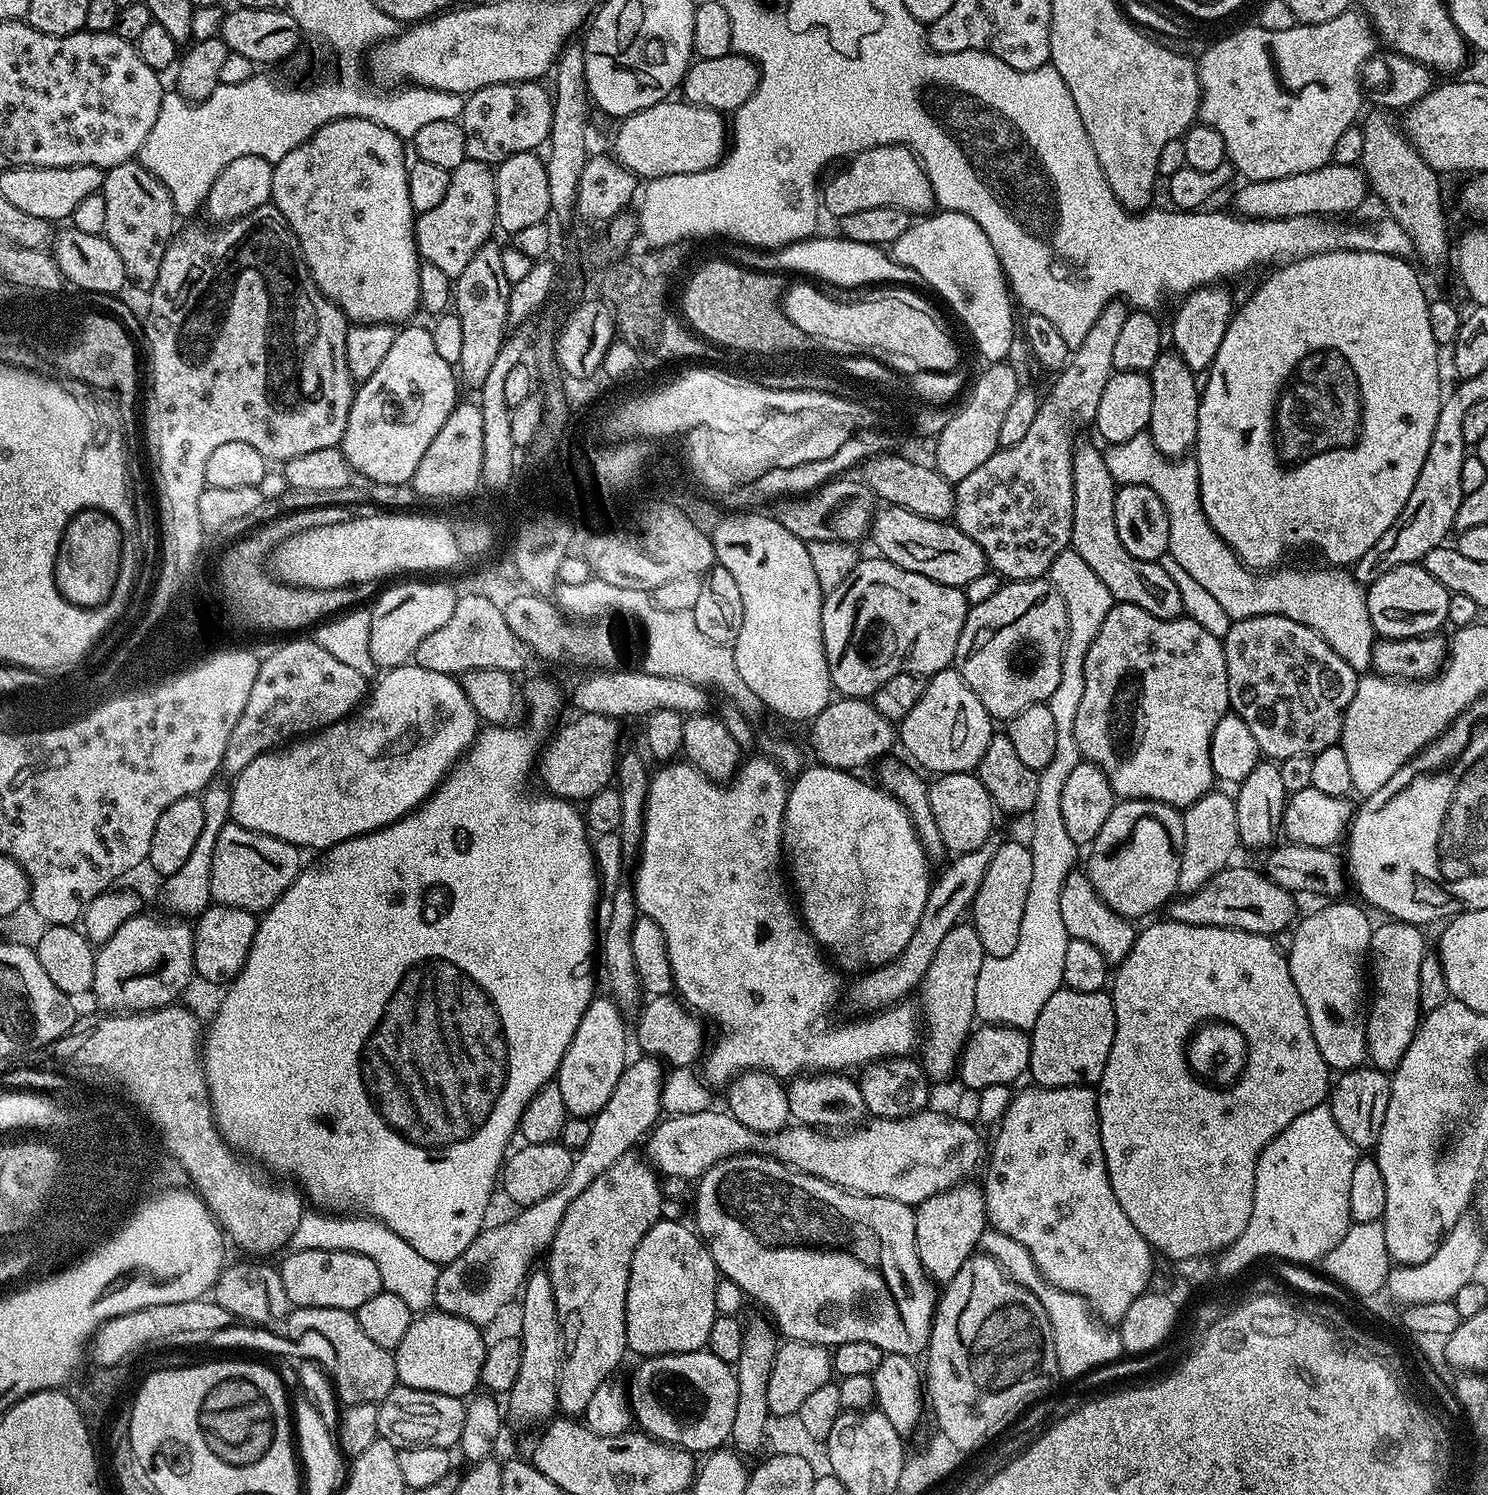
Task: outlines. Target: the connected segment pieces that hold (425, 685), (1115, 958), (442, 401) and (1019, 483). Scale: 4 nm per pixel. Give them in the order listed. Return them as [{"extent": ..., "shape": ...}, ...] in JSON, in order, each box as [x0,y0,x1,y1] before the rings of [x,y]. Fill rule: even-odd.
[{"extent":[230,662,482,850],"shape":[[[409,662],[400,664],[397,668],[387,669],[376,682],[377,684],[374,684],[371,691],[367,693],[366,699],[357,707],[356,711],[345,716],[337,724],[322,728],[319,732],[311,733],[303,738],[293,739],[283,746],[273,748],[271,752],[263,752],[258,758],[254,758],[254,762],[250,762],[250,766],[246,766],[246,770],[239,772],[230,784],[232,789],[231,823],[242,826],[246,830],[254,830],[279,840],[285,840],[295,844],[301,850],[307,850],[307,848],[323,850],[332,848],[338,842],[346,842],[350,838],[373,832],[396,820],[401,820],[403,816],[407,816],[412,809],[417,808],[422,801],[426,800],[429,794],[443,782],[445,776],[456,767],[461,757],[467,753],[464,751],[475,742],[476,736],[478,740],[482,721],[477,716],[470,698],[464,693],[464,688],[456,676],[447,676],[438,670],[426,670],[414,662]]]},{"extent":[1062,870,1138,965],"shape":[[[1074,870],[1066,878],[1062,886],[1062,922],[1066,925],[1069,937],[1082,942],[1090,942],[1090,946],[1095,946],[1102,953],[1102,958],[1106,958],[1109,965],[1119,965],[1120,961],[1130,954],[1138,935],[1138,928],[1133,921],[1124,916],[1120,916],[1094,890],[1090,882],[1087,871]]]},{"extent":[339,326,458,484],"shape":[[[404,326],[397,331],[394,338],[394,346],[390,346],[390,351],[386,354],[386,359],[378,366],[378,370],[374,370],[374,374],[370,374],[370,378],[363,381],[355,389],[352,405],[350,406],[350,418],[346,422],[346,430],[344,437],[339,442],[339,447],[342,449],[344,457],[348,459],[348,464],[351,466],[353,473],[365,476],[366,481],[373,484],[380,483],[396,483],[407,484],[411,481],[414,470],[418,470],[418,462],[422,462],[422,454],[426,454],[427,448],[430,447],[430,442],[434,442],[434,434],[438,434],[438,430],[442,430],[442,422],[446,422],[446,418],[450,418],[450,414],[454,410],[454,406],[458,403],[458,395],[456,396],[456,384],[458,388],[458,376],[454,371],[453,365],[446,362],[446,358],[441,358],[438,355],[438,349],[434,346],[434,338],[431,331],[427,327],[424,328],[408,328],[412,326]]]},{"extent":[954,300,1130,581],"shape":[[[1112,300],[1090,328],[1090,334],[1075,345],[1068,364],[1055,377],[1052,389],[1040,402],[1038,414],[1030,430],[1022,437],[1018,446],[999,448],[978,470],[966,474],[955,485],[954,523],[982,550],[988,559],[988,567],[1005,581],[1038,580],[1047,577],[1050,566],[1058,554],[1062,554],[1072,543],[1072,519],[1074,518],[1074,478],[1072,477],[1072,454],[1076,451],[1078,437],[1076,428],[1084,428],[1095,421],[1098,401],[1102,390],[1110,382],[1114,371],[1114,346],[1122,326],[1126,323],[1130,308],[1125,301]]]}]

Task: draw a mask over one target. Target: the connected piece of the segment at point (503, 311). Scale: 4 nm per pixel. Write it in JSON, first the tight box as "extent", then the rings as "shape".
{"extent":[451,242,512,390],"shape":[[[496,242],[481,246],[474,258],[454,278],[451,299],[454,311],[462,322],[462,358],[458,365],[458,376],[472,390],[479,390],[498,359],[498,350],[502,350],[504,338],[509,331],[508,311],[512,283],[506,278],[506,269],[502,266],[503,251]]]}

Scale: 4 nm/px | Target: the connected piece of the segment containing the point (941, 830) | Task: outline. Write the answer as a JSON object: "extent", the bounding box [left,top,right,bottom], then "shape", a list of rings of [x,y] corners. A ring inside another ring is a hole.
{"extent":[928,772,993,853],"shape":[[[945,772],[929,783],[928,793],[930,810],[934,810],[934,822],[938,822],[938,834],[942,834],[942,842],[949,853],[978,850],[978,846],[982,846],[993,835],[992,799],[986,786],[982,786],[979,775],[972,772]]]}

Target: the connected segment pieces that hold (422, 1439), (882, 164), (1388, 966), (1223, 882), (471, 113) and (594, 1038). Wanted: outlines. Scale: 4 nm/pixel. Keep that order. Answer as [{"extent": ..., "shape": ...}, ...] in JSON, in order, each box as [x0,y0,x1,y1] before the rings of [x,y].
[{"extent":[378,1386,467,1450],"shape":[[[398,1386],[390,1390],[390,1394],[386,1394],[386,1398],[378,1405],[380,1439],[390,1442],[398,1450],[413,1444],[455,1449],[462,1436],[467,1414],[465,1405],[459,1396]]]},{"extent":[822,144,936,218],"shape":[[[887,144],[858,152],[847,164],[845,172],[838,173],[822,188],[823,211],[825,208],[833,218],[858,214],[858,210],[874,210],[874,206],[898,206],[898,210],[906,210],[910,214],[928,214],[933,211],[936,199],[930,178],[926,178],[924,167],[916,155],[901,144]]]},{"extent":[1366,919,1426,1070],"shape":[[[1389,919],[1388,924],[1377,923],[1370,938],[1370,972],[1376,975],[1376,993],[1371,993],[1366,1008],[1367,1059],[1381,1070],[1395,1070],[1406,1046],[1420,1026],[1422,1013],[1418,998],[1418,970],[1426,951],[1424,936],[1415,924],[1402,924]]]},{"extent":[1166,866,1297,938],"shape":[[[1229,866],[1210,878],[1210,882],[1206,882],[1206,886],[1198,891],[1173,899],[1167,905],[1166,916],[1169,920],[1190,926],[1237,928],[1272,938],[1275,937],[1275,932],[1282,931],[1288,923],[1291,925],[1297,919],[1296,900],[1293,893],[1275,884],[1263,871]]]},{"extent":[459,80,553,166],"shape":[[[522,80],[518,84],[482,86],[477,92],[467,93],[459,122],[462,134],[466,134],[468,159],[495,166],[514,154],[540,150],[540,147],[543,149],[549,143],[551,134],[553,97],[549,89],[544,89],[542,85],[535,80]]]},{"extent":[554,998,630,1118],"shape":[[[594,998],[582,1014],[554,1077],[558,1090],[562,1090],[562,1102],[566,1102],[571,1115],[591,1118],[606,1106],[606,1102],[610,1102],[610,1094],[614,1094],[614,1086],[618,1086],[618,1078],[622,1078],[630,1060],[630,1036],[624,1033],[624,1016],[625,1013],[611,998]]]}]

